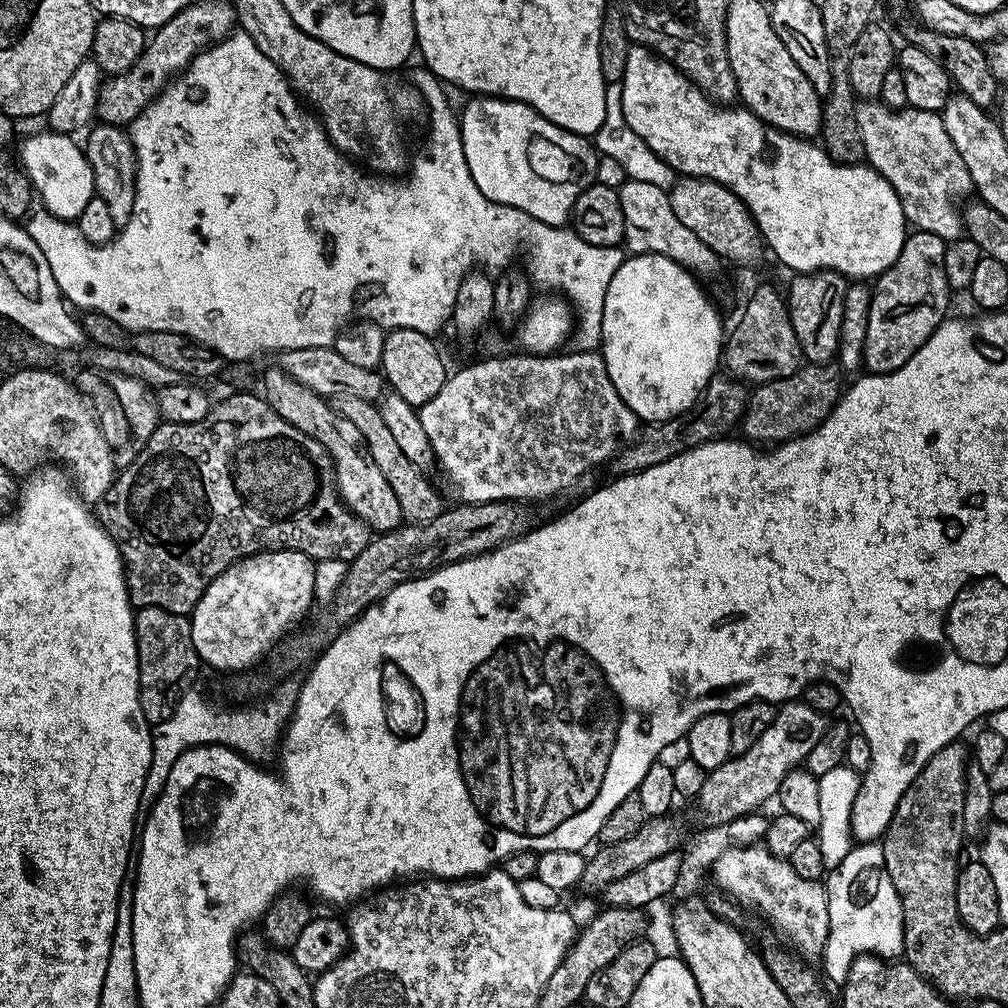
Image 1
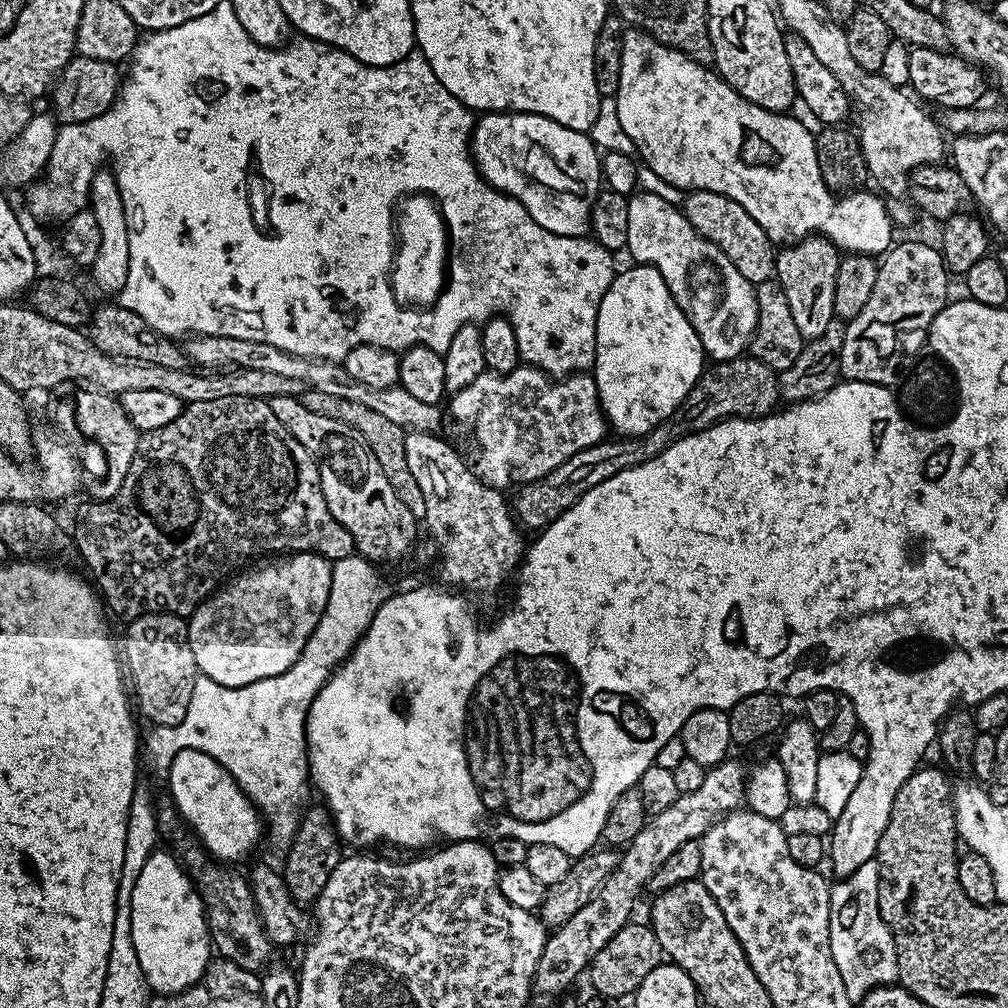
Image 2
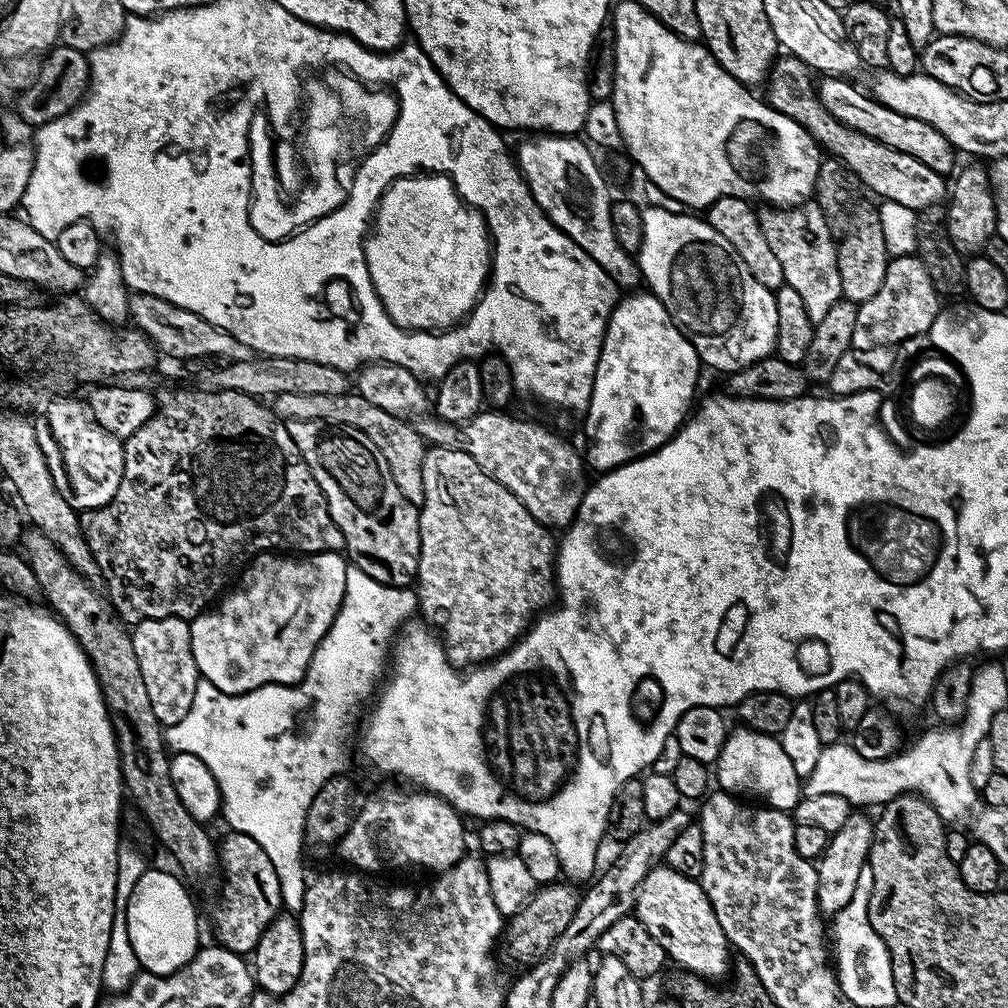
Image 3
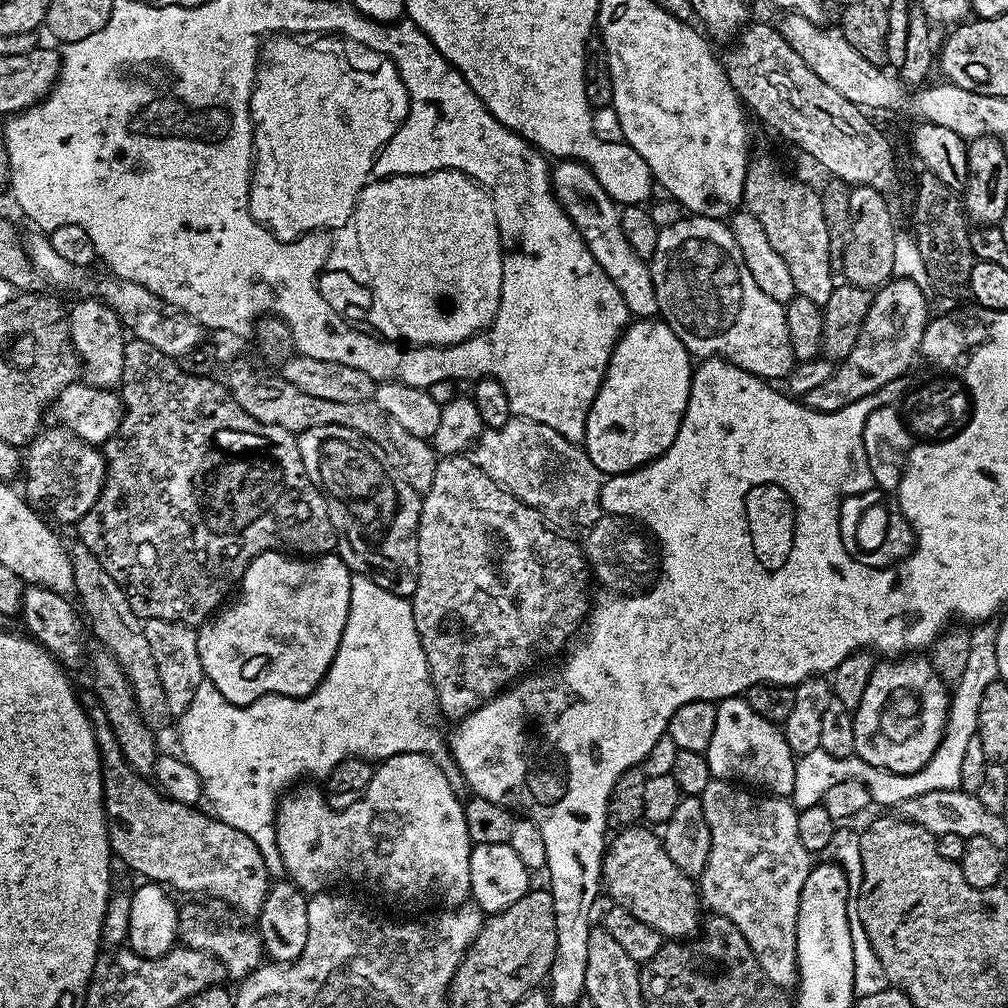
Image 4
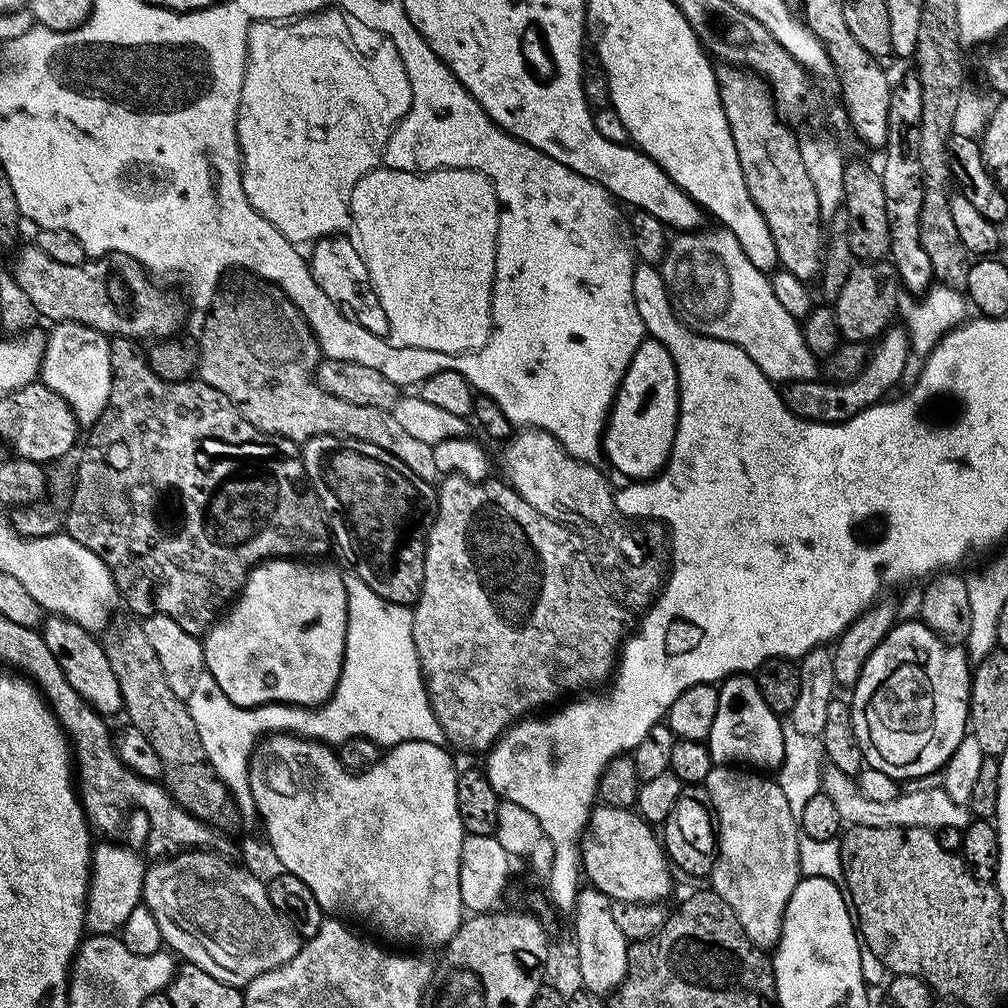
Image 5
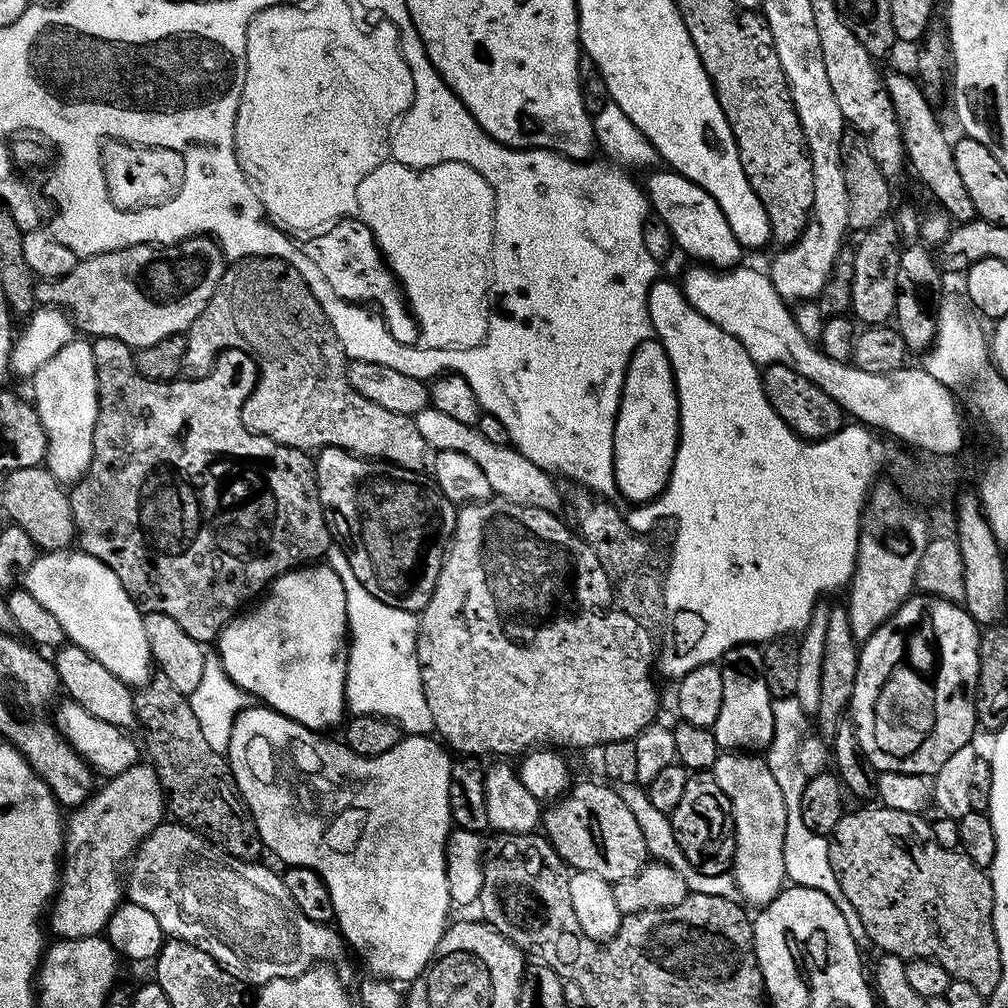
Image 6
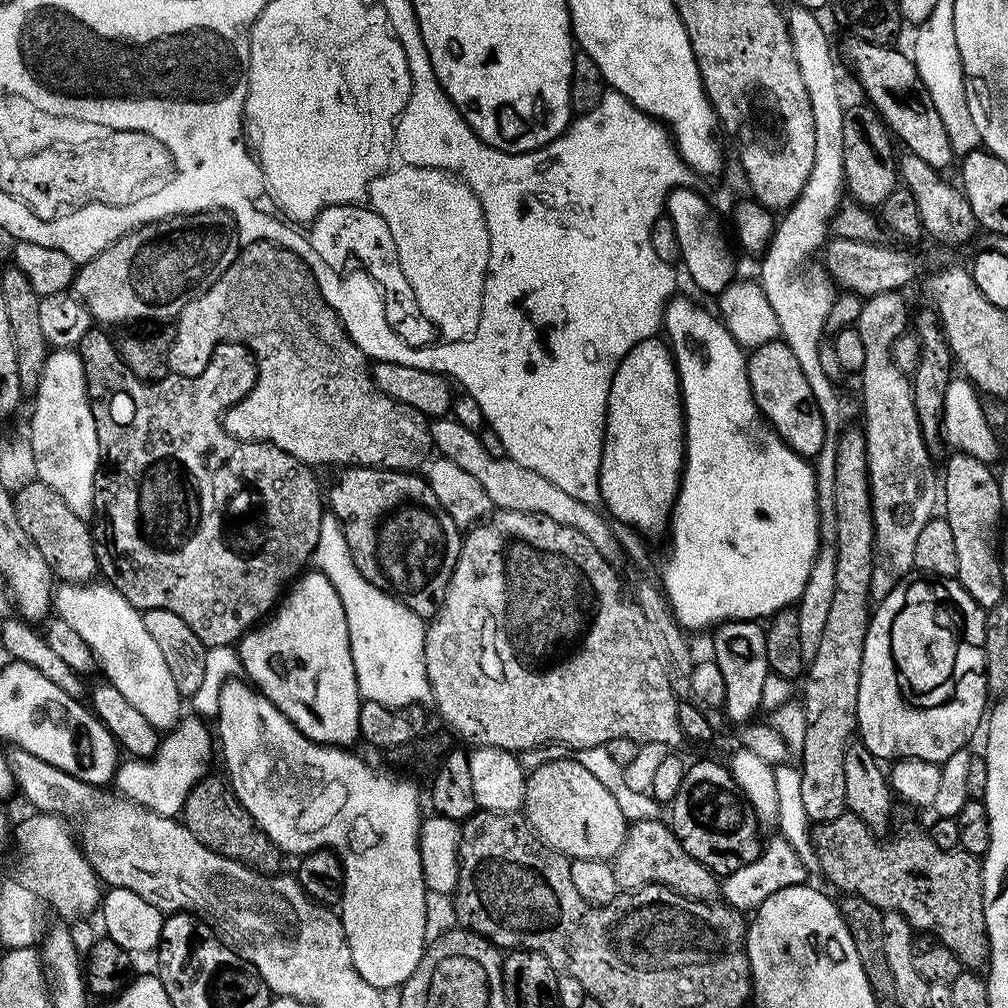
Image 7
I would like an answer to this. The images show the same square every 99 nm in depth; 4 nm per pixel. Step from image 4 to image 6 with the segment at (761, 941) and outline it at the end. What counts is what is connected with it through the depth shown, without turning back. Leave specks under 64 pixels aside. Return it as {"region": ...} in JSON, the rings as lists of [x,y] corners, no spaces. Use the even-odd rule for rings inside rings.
{"region":[[[724,750],[720,757],[712,763],[712,777],[722,786],[722,794],[730,798],[732,807],[732,827],[736,833],[736,853],[732,856],[730,873],[736,882],[739,895],[749,905],[763,906],[769,904],[786,884],[784,875],[784,835],[786,834],[786,802],[782,798],[782,790],[778,790],[778,782],[774,782],[774,774],[770,774],[767,759],[760,760],[756,754],[744,750]]]}

